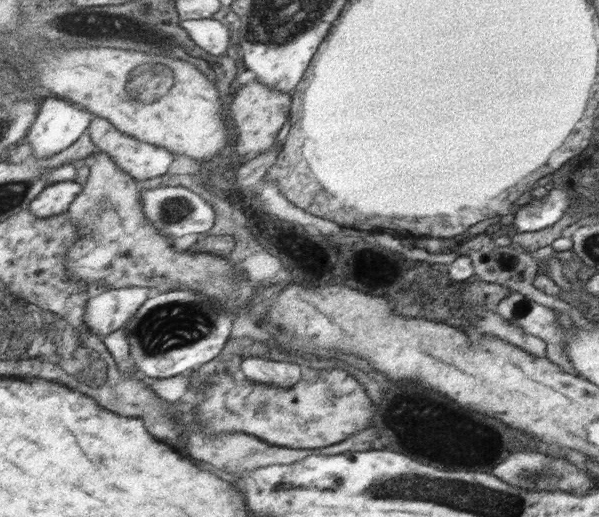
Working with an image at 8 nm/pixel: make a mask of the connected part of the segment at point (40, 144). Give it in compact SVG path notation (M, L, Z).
M55 96L42 100L37 120L26 139L33 149L32 156L35 156L35 159L48 159L71 148L85 134L95 117L90 110L67 98Z

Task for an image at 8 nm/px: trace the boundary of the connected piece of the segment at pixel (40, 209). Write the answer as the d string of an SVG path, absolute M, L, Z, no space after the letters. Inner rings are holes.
M76 180L52 183L30 204L30 210L44 219L67 213L83 190Z

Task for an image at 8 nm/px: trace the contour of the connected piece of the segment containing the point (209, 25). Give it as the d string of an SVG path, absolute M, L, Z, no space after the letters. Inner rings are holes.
M186 20L181 21L181 26L203 50L215 56L226 54L229 46L232 46L229 28L224 20Z

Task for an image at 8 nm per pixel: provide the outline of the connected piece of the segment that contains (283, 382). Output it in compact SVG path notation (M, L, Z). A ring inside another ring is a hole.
M259 356L241 360L241 369L245 377L253 382L275 384L278 387L290 387L299 380L300 370L291 362L273 362Z

